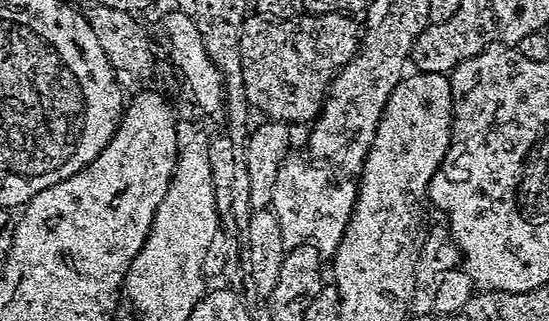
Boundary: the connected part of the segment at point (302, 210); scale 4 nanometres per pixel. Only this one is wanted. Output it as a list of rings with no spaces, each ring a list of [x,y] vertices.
[[[292,162],[281,175],[280,188],[274,191],[272,212],[281,223],[283,234],[306,244],[316,244],[319,251],[333,252],[341,245],[350,218],[354,215],[354,205],[358,199],[355,183],[350,180],[333,182],[318,166]]]

